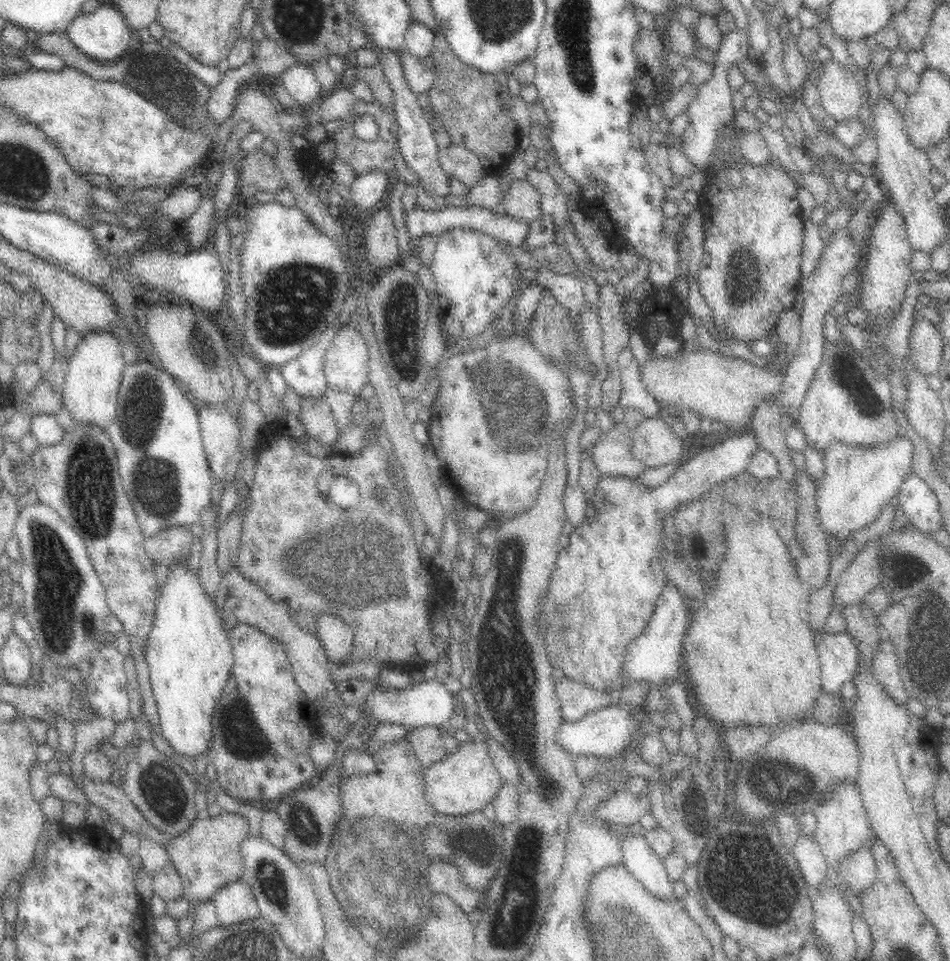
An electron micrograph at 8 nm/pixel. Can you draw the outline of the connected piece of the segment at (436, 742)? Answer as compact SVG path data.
M436 725L417 726L407 727L403 739L411 746L412 753L425 768L446 758L443 735L442 729Z

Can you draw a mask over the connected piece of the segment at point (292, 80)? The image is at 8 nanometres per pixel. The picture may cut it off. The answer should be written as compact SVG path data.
M304 64L289 66L282 74L277 76L277 81L295 100L298 108L323 94L312 69Z

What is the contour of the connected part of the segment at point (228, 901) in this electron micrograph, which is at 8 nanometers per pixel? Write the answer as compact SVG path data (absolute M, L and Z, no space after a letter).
M241 879L230 881L211 901L216 907L217 926L220 928L230 928L259 916L254 895L248 883Z

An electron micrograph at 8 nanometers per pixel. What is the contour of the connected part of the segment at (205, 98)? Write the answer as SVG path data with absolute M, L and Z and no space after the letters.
M65 32L41 35L39 40L34 43L37 43L39 51L55 54L68 67L94 78L120 82L135 90L140 96L161 108L174 123L178 124L178 127L186 129L190 133L206 129L213 124L208 115L208 109L206 109L211 100L212 88L156 40L143 43L137 51L126 52L118 60L110 63L100 63L84 55L84 52L70 42Z

